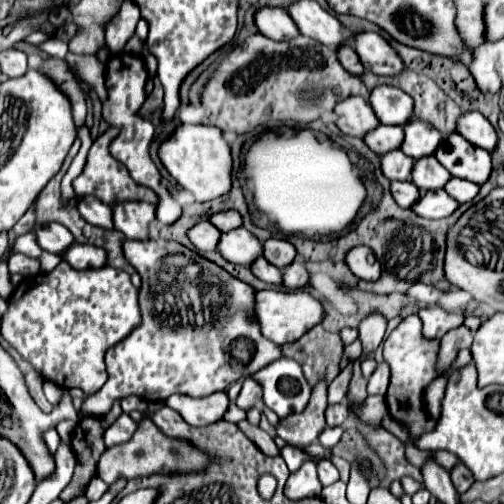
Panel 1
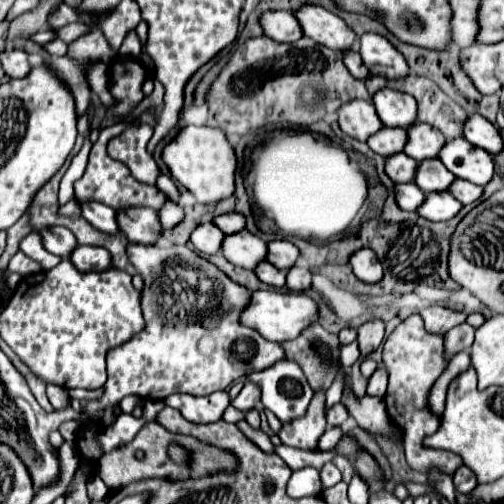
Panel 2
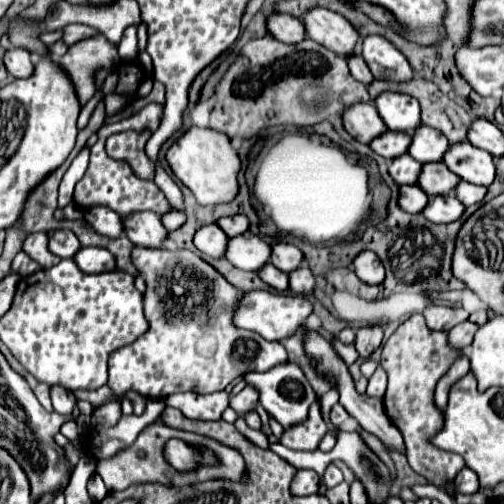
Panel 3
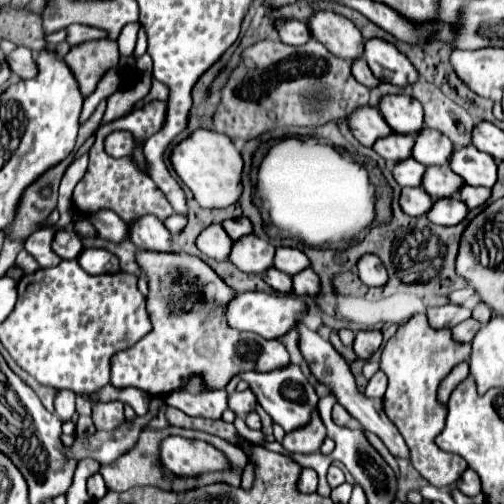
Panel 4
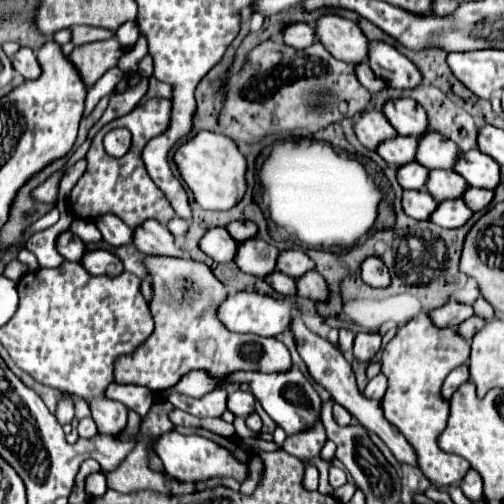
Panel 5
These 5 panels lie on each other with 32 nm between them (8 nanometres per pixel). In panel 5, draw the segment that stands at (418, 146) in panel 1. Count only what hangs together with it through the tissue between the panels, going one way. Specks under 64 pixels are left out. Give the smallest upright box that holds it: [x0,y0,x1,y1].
[416,132,458,168]

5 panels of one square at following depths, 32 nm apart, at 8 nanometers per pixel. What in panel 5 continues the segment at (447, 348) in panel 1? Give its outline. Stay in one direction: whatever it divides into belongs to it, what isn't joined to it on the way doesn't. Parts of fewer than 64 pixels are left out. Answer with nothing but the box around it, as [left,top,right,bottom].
[456,316,486,340]

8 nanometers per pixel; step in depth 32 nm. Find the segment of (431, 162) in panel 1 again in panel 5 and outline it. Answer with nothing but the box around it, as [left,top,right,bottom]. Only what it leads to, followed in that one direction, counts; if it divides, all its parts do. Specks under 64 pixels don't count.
[426,170,468,202]

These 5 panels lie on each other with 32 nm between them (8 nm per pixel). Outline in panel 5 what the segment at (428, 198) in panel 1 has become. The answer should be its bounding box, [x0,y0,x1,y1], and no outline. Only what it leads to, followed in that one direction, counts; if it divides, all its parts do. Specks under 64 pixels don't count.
[430,200,472,228]

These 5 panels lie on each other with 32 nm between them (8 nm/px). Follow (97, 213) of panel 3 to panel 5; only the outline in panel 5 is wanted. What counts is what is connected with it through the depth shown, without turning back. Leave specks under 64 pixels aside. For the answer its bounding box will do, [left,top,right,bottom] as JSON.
[92,214,132,246]

